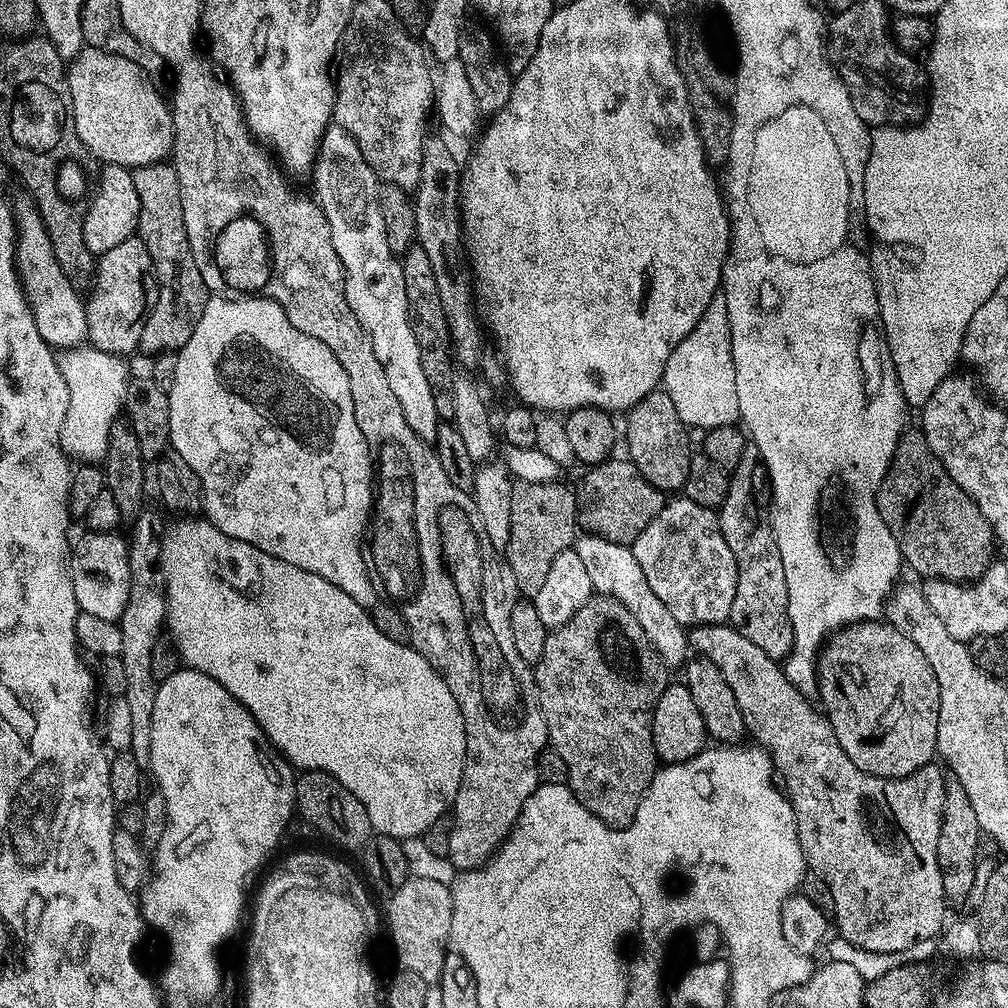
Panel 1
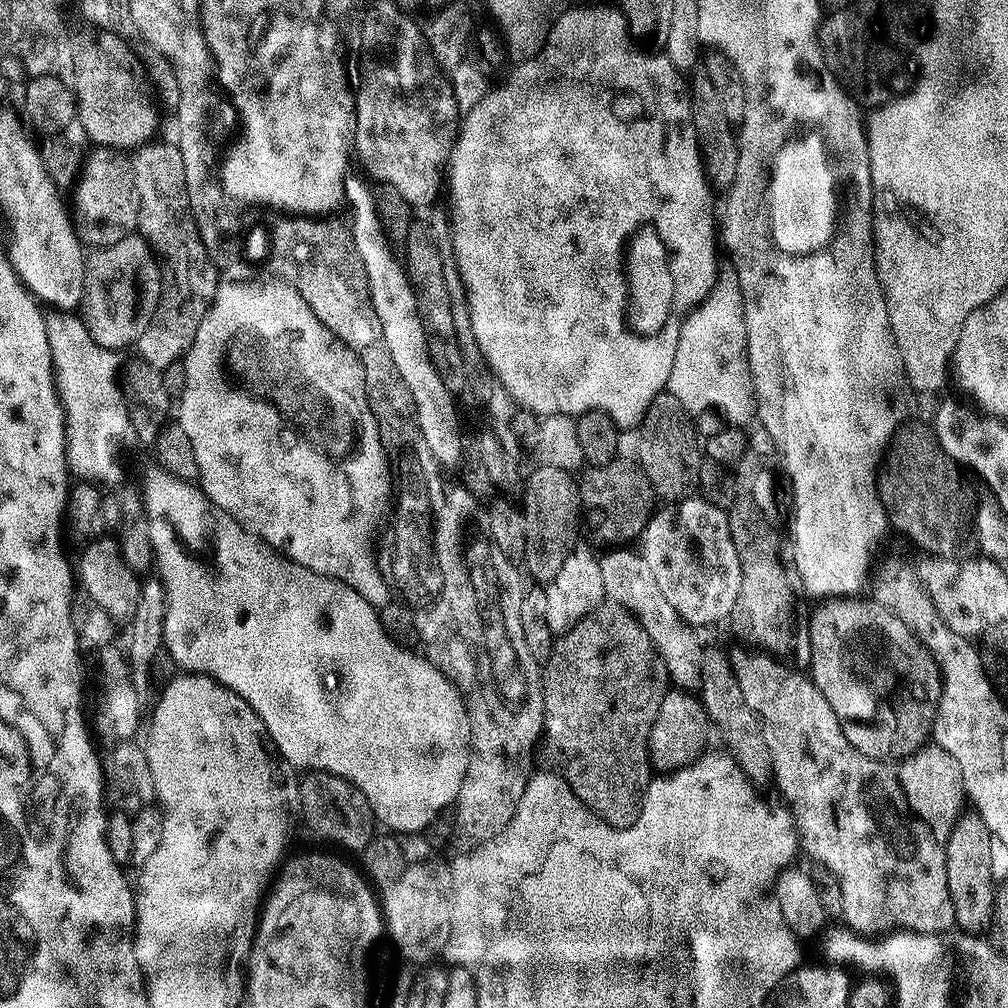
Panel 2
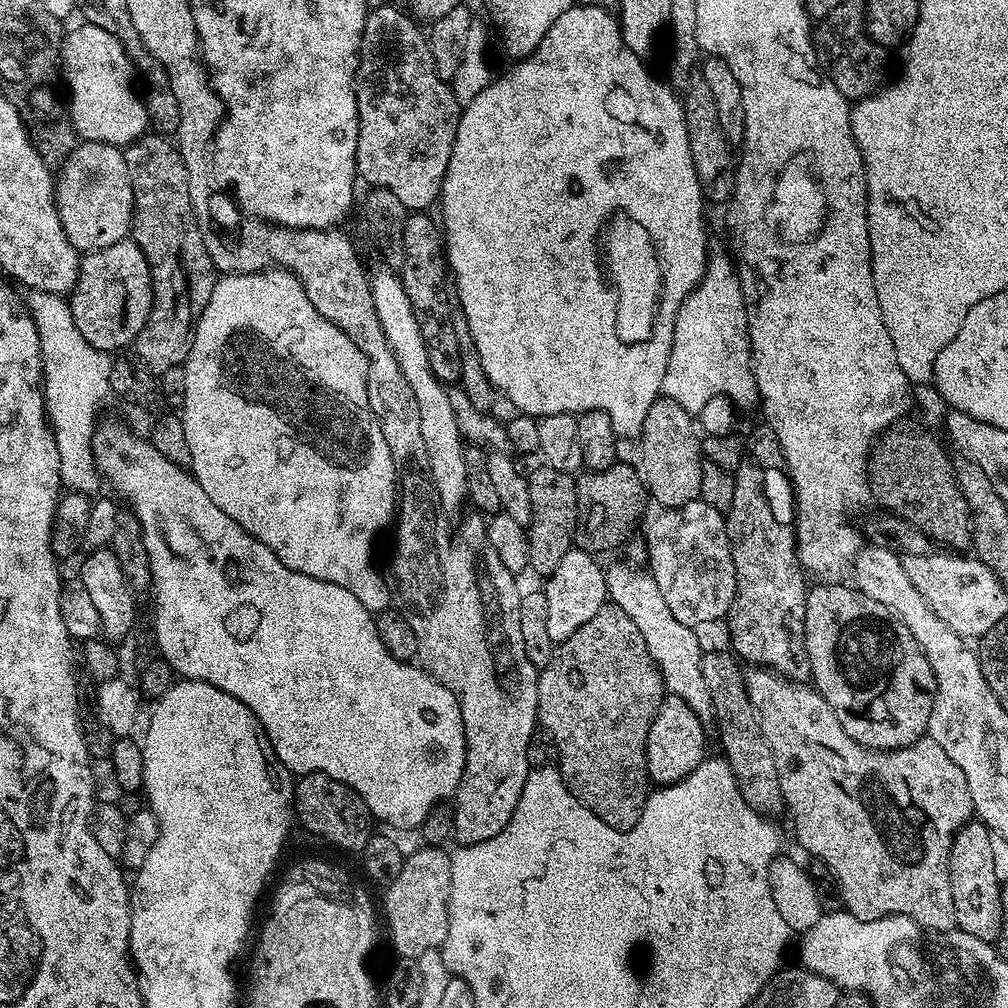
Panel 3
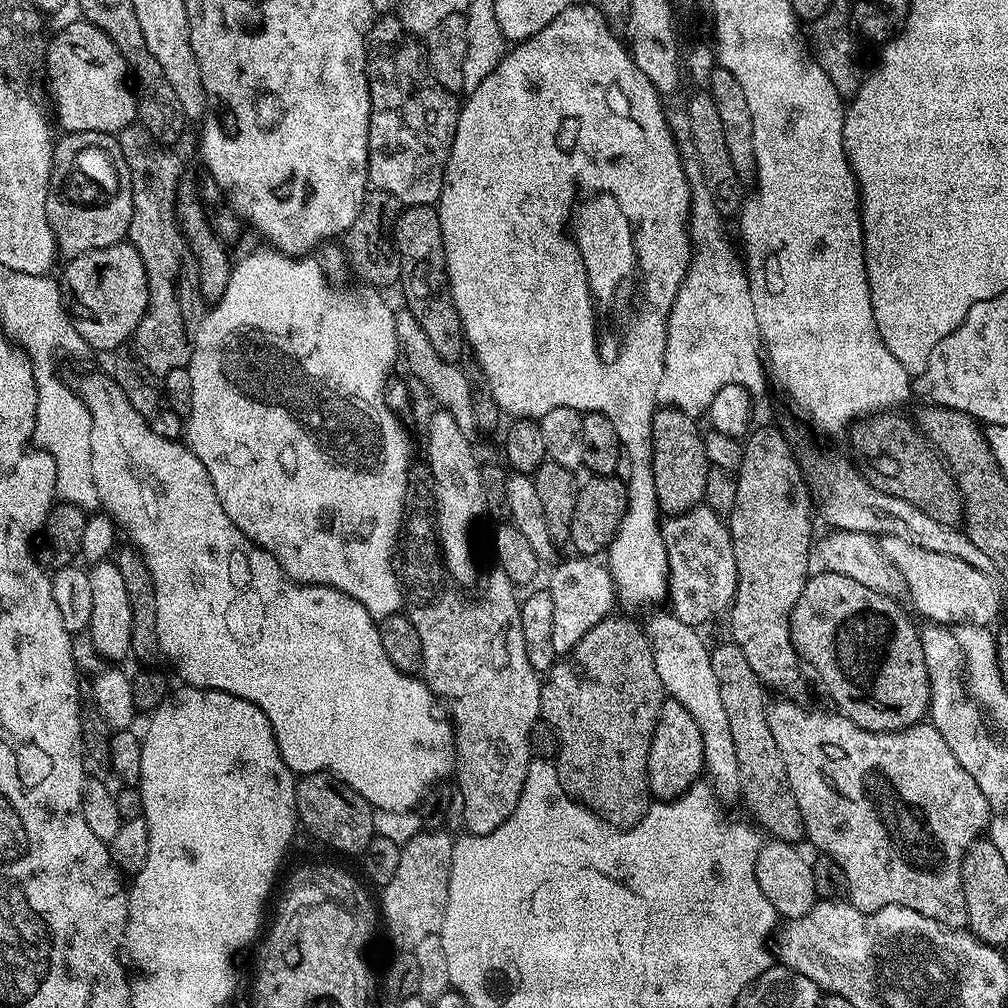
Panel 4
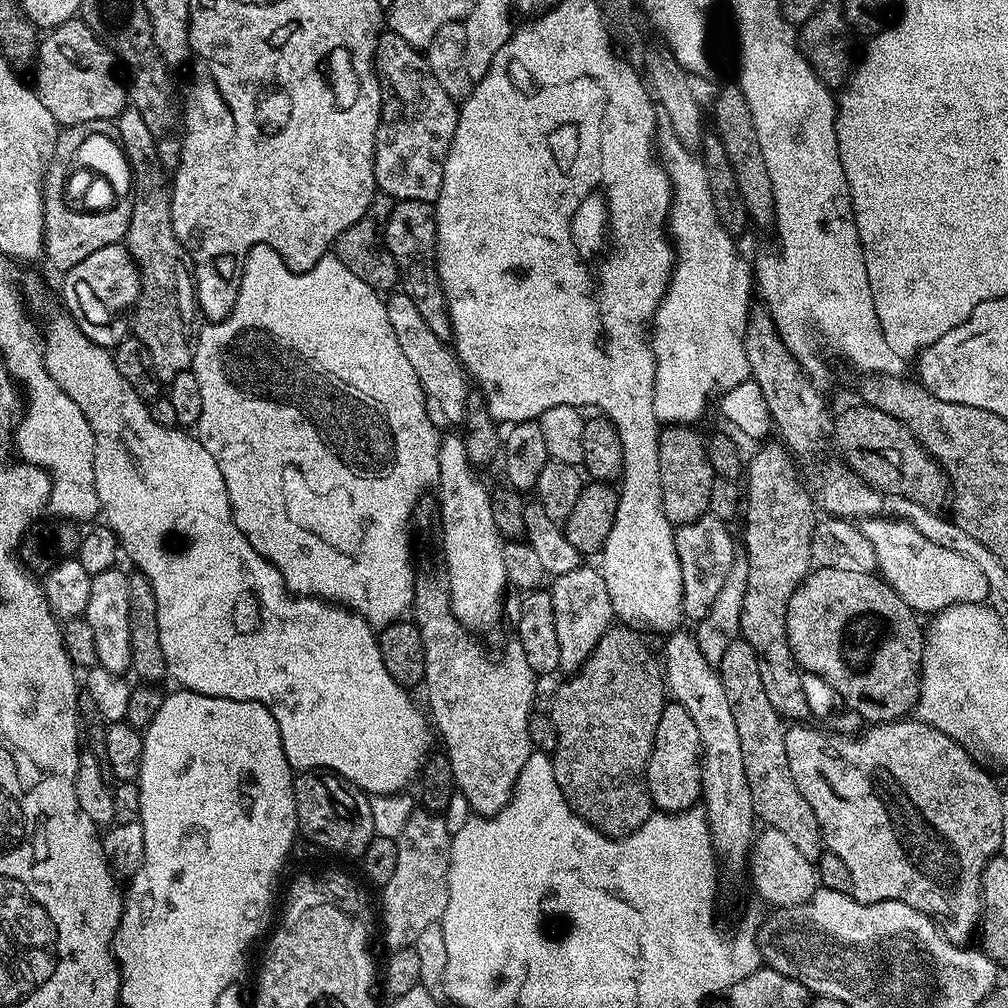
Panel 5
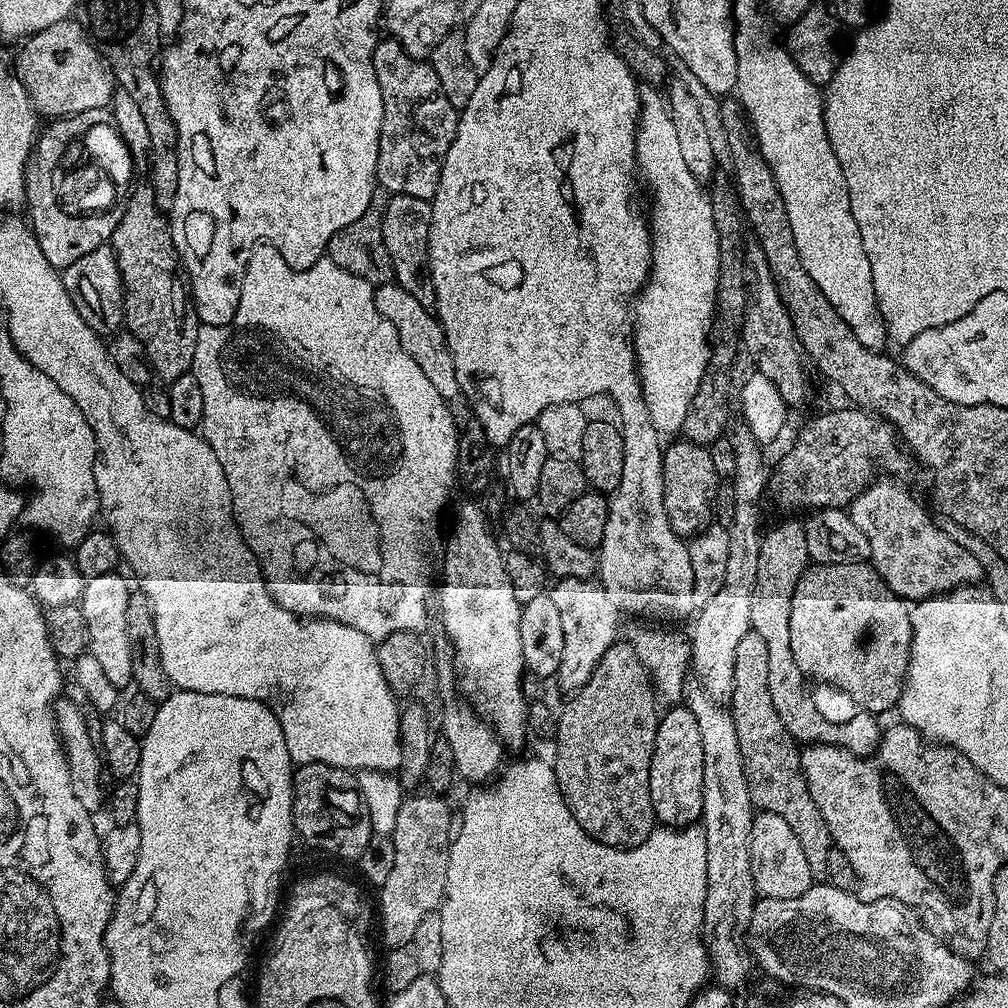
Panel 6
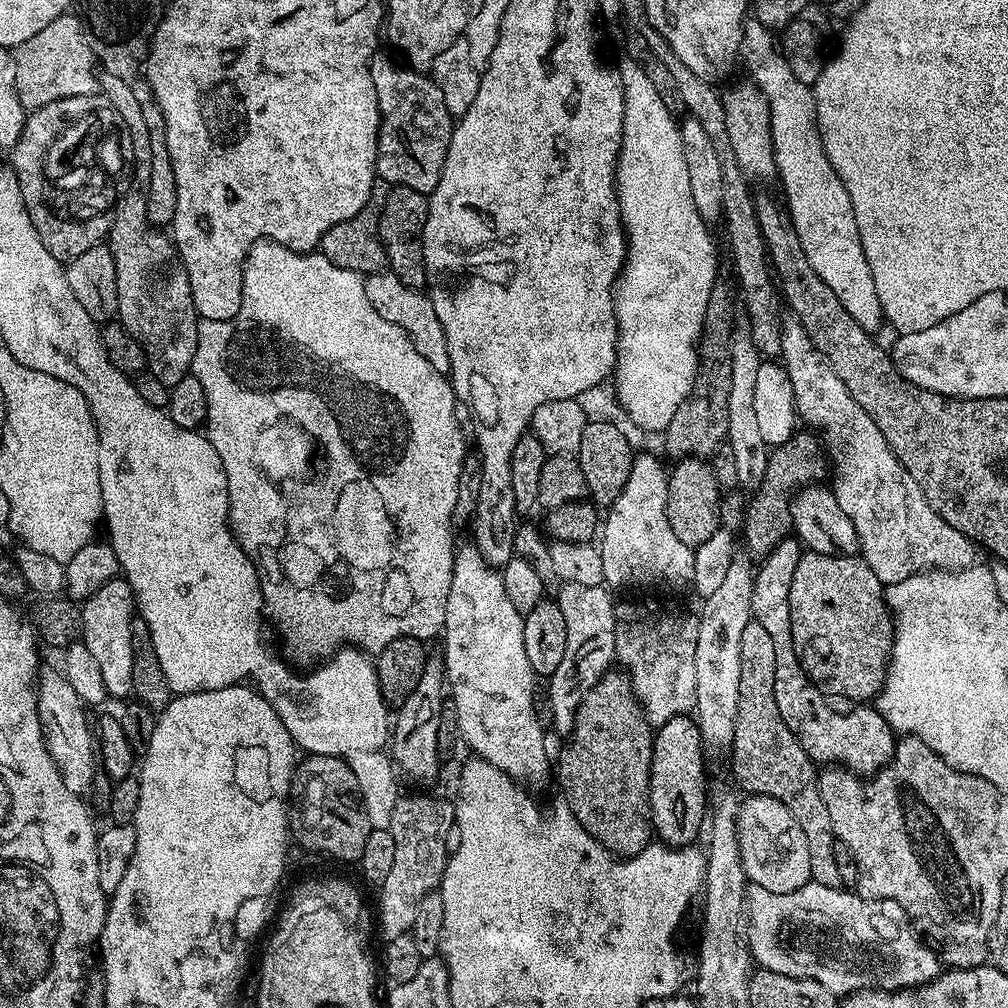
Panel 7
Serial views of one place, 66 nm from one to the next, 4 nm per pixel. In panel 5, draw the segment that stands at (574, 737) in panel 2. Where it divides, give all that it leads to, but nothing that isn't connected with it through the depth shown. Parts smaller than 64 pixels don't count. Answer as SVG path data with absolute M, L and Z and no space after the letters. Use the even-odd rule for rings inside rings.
M631 626L609 628L590 658L552 696L552 724L556 727L556 752L551 753L554 778L568 805L593 828L613 838L637 832L654 815L648 789L648 759L666 703L666 681L661 661L652 657L643 639Z

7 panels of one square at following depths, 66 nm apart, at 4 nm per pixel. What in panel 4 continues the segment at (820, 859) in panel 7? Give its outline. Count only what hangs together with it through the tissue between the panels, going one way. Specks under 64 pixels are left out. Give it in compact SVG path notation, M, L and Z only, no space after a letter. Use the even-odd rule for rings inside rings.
M725 642L717 648L713 647L711 654L714 675L718 678L718 690L722 692L722 707L726 710L730 734L734 738L734 751L738 754L742 804L748 807L749 814L753 816L751 819L765 833L769 832L769 837L789 842L803 841L805 835L802 814L788 788L782 754L766 722L766 689L754 670L750 670L750 662L746 662L746 654L742 654L738 645Z

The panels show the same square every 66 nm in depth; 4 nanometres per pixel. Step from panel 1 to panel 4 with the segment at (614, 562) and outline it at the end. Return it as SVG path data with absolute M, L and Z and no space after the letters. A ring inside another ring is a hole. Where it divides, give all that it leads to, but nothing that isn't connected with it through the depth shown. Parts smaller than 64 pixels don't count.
M660 611L664 612L650 617L648 624L643 625L654 658L654 670L658 670L658 678L665 693L682 706L686 706L690 718L694 718L694 723L698 726L698 734L702 734L706 776L712 785L712 791L721 801L739 801L741 795L738 754L734 751L730 722L727 721L726 710L722 707L722 692L718 690L718 678L714 675L709 645L704 645L697 629L673 616L671 611Z

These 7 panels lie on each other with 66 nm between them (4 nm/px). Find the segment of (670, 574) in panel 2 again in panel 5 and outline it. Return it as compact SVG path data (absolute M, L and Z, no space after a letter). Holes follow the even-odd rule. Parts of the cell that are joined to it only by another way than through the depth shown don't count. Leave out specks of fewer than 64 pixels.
M711 514L699 516L694 522L679 525L675 529L678 562L682 566L682 586L684 587L684 615L692 622L698 622L710 614L710 606L714 598L718 598L718 590L722 590L722 582L726 582L726 574L730 574L730 566L738 554L738 544L732 541L728 533L729 525Z

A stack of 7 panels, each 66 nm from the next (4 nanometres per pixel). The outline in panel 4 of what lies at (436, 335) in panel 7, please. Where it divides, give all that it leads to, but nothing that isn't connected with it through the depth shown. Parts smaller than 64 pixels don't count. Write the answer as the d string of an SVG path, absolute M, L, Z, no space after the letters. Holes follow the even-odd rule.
M407 310L396 312L396 340L400 343L403 359L404 356L408 359L408 368L420 379L421 386L440 403L437 405L443 412L450 414L450 418L454 418L462 434L470 438L475 437L478 429L474 420L474 389L472 390L471 382L464 377L463 367L460 364L451 364L438 358L438 350L434 350L430 338L426 338L422 326L418 326L414 314Z

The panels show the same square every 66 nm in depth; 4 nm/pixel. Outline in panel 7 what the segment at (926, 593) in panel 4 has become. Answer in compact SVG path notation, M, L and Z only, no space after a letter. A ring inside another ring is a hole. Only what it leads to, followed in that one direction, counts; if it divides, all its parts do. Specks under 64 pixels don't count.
M796 322L791 324L789 328L785 327L781 331L779 355L796 395L796 414L803 423L804 420L808 423L805 425L809 429L819 433L826 445L826 456L830 461L831 490L838 498L838 506L842 506L842 511L854 522L860 539L859 555L868 563L870 570L874 570L880 583L887 586L917 576L925 570L957 572L973 567L977 563L977 545L966 539L958 530L954 530L950 522L934 514L918 482L910 478L906 466L902 466L902 462L886 442L882 430L874 426L874 418L870 418L870 414L866 414L866 410L862 410L862 406L854 402L850 390L846 390L846 382L842 382L838 374L834 374L834 370L828 365L828 359L816 349L806 330Z

